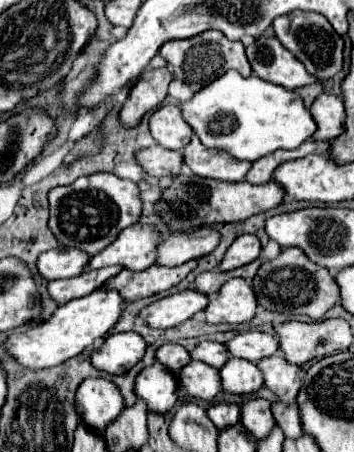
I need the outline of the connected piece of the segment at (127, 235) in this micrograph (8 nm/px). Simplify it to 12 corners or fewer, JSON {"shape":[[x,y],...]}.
{"shape":[[137,223],[91,257],[89,269],[121,263],[143,271],[157,261],[161,235]]}

